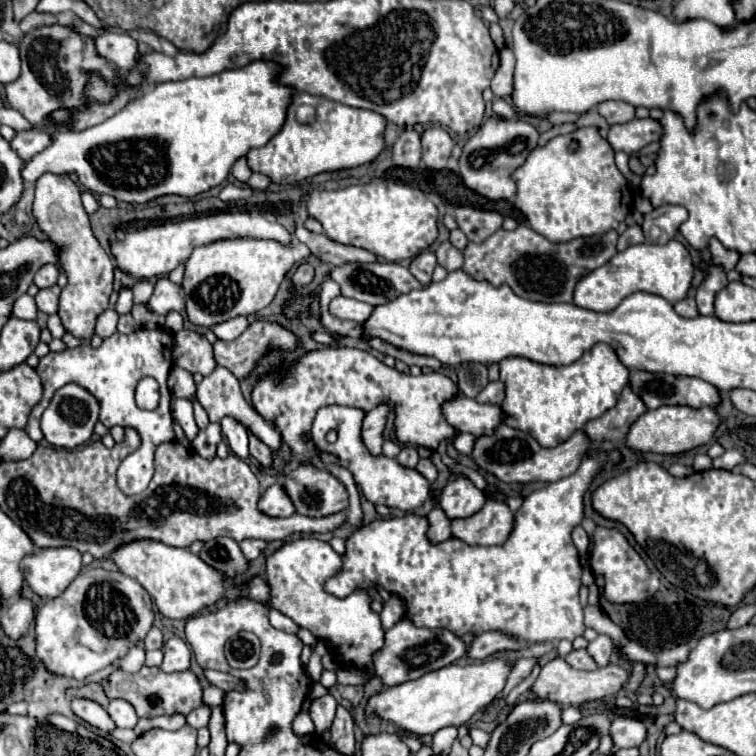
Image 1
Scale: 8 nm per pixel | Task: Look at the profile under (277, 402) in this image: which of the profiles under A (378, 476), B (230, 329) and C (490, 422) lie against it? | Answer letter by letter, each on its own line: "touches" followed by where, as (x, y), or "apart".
A: touches (337, 406)
B: apart
C: touches (443, 415)

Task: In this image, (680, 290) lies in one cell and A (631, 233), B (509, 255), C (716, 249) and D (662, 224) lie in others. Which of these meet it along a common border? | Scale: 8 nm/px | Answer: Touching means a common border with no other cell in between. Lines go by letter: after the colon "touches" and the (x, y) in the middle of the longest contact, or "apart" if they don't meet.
A: touches (631, 245)
B: touches (589, 273)
C: apart
D: touches (659, 243)

